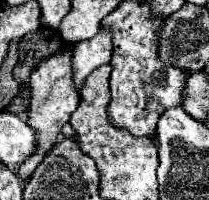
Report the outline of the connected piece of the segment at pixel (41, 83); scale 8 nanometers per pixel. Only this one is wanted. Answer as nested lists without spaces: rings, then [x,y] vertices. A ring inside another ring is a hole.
[[[65,46],[63,52],[43,60],[31,74],[31,106],[27,110],[29,118],[27,124],[37,132],[37,140],[39,140],[39,152],[33,154],[31,158],[27,158],[23,162],[23,166],[19,168],[19,176],[27,178],[33,174],[33,170],[41,164],[43,156],[51,150],[51,146],[55,144],[61,126],[69,122],[69,116],[75,112],[75,108],[79,106],[81,98],[73,88],[73,80],[71,80],[71,46]]]

